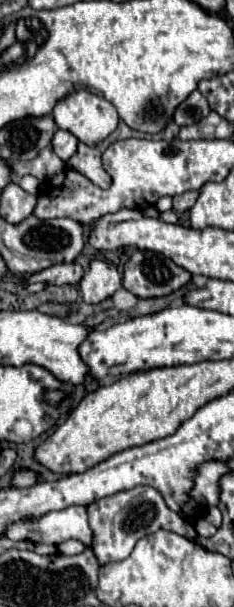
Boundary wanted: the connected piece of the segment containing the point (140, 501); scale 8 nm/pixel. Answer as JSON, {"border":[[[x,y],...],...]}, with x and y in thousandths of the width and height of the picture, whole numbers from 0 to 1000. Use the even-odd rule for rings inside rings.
{"border":[[[594,801],[594,804],[543,807],[543,811],[500,811],[483,817],[432,820],[372,834],[372,850],[380,850],[380,870],[397,876],[389,906],[397,906],[423,932],[534,923],[560,913],[585,890],[603,890],[620,880],[654,880],[662,873],[688,873],[688,870],[774,880],[808,890],[842,886],[833,870],[799,857],[782,857],[756,843],[722,840],[697,817],[662,804],[637,804],[637,801]]]}

